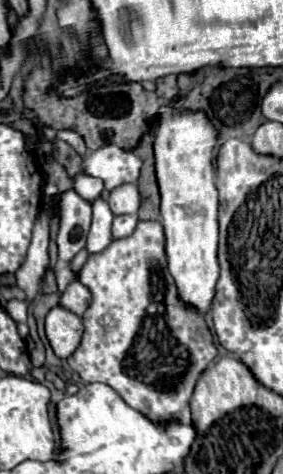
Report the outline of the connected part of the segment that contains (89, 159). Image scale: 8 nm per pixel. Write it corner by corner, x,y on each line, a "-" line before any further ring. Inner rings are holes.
105,144
95,152
89,152
83,160
83,174
101,178
107,190
113,190
121,184
137,182
141,170
141,160
127,150
117,148
115,144

